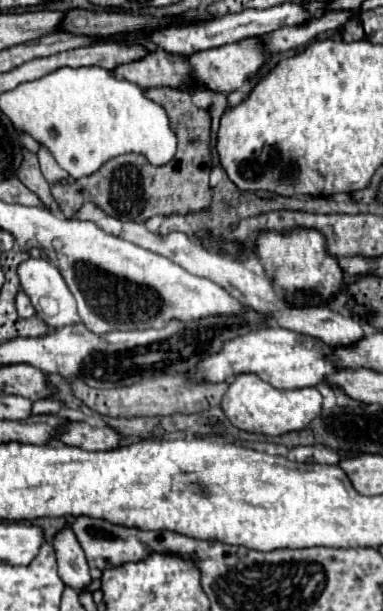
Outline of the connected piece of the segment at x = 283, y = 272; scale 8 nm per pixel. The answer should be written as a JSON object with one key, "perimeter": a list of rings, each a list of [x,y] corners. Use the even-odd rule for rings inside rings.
{"perimeter":[[[297,226],[297,228],[287,230],[287,232],[277,232],[277,230],[259,232],[255,242],[253,242],[253,254],[261,262],[267,278],[273,280],[275,284],[279,284],[283,288],[283,292],[285,290],[321,290],[321,294],[333,294],[333,290],[341,290],[343,270],[341,270],[337,258],[333,254],[329,254],[325,236],[315,228]]]}

